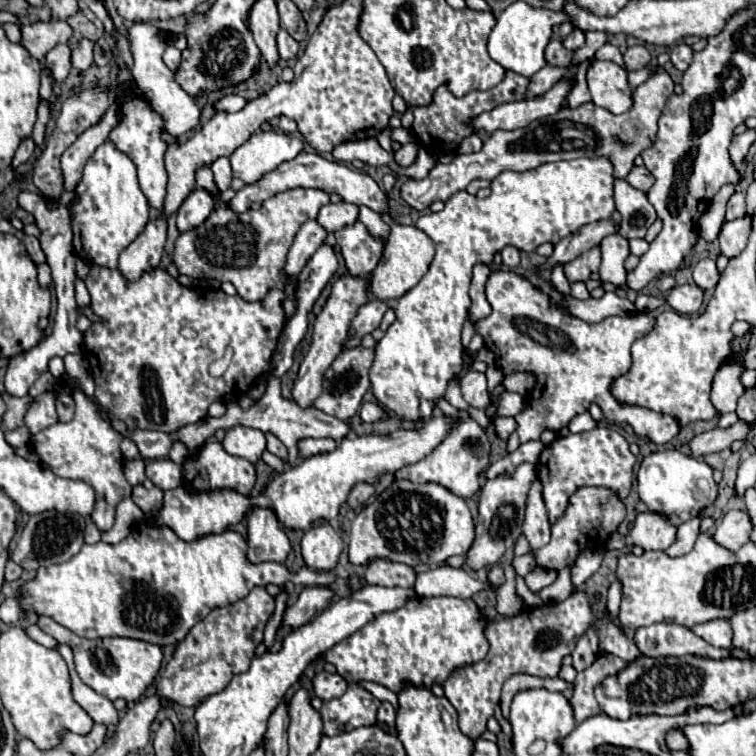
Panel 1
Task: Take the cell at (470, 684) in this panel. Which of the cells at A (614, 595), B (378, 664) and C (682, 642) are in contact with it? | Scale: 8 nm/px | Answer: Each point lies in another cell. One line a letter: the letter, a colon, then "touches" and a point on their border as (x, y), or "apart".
A: touches (608, 615)
B: touches (477, 660)
C: touches (636, 647)

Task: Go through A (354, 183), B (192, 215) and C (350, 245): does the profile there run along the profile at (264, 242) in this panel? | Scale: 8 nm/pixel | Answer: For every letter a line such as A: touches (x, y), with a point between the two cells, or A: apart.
A: touches (295, 188)
B: touches (202, 223)
C: apart

